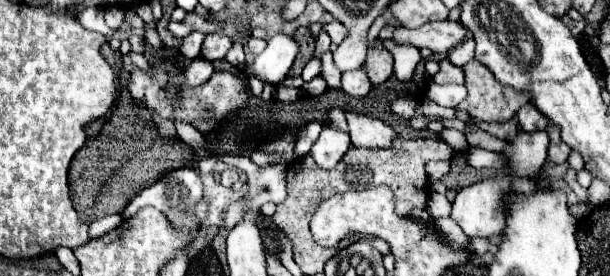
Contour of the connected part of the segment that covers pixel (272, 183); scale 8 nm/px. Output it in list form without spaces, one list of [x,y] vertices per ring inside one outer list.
[[[220,156],[220,160],[242,160],[242,170],[248,174],[248,194],[250,204],[248,212],[260,210],[262,204],[274,202],[280,204],[286,198],[286,164],[274,164],[268,168],[260,168],[252,164],[248,156]]]

